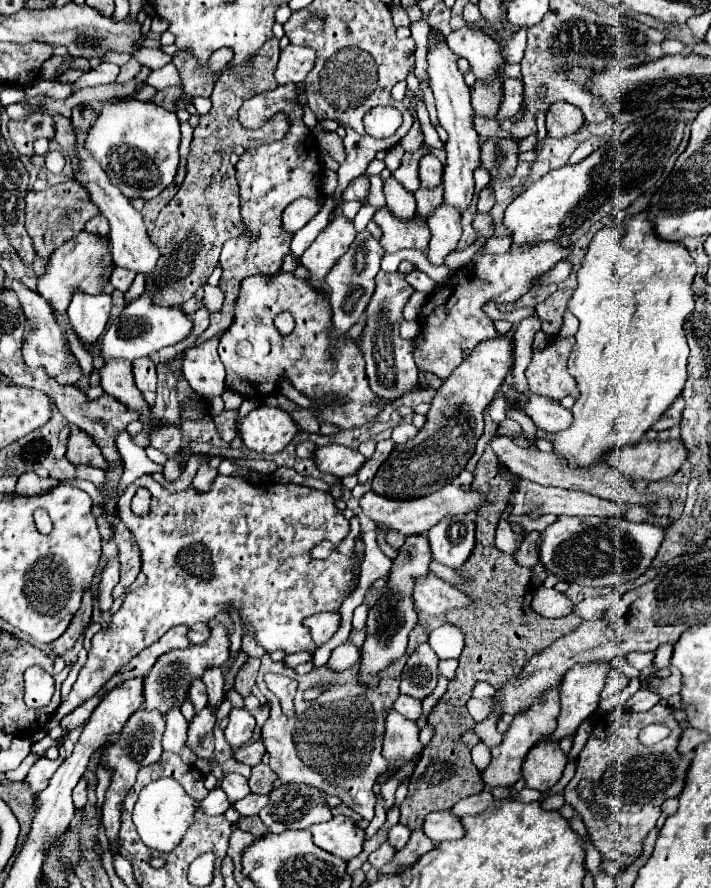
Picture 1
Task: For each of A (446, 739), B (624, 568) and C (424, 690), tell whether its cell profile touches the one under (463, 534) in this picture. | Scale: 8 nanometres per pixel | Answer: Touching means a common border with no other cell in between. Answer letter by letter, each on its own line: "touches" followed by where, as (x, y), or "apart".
A: touches (473, 547)
B: apart
C: apart

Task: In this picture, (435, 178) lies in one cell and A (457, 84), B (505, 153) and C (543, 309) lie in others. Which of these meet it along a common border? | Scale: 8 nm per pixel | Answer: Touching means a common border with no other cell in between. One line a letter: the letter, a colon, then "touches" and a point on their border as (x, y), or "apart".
A: touches (442, 173)
B: apart
C: apart

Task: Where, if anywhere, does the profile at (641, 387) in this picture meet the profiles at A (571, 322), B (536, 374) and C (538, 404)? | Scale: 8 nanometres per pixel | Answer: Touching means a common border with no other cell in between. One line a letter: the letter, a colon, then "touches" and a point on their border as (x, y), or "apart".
A: touches (577, 320)
B: touches (569, 372)
C: touches (568, 426)

